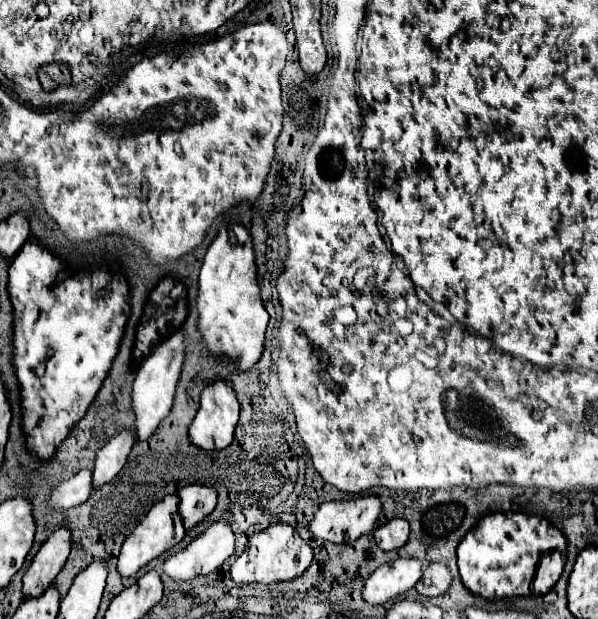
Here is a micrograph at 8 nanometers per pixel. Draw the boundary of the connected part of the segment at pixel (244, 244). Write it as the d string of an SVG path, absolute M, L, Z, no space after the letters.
M222 225L212 239L200 269L198 289L198 327L204 345L214 355L230 357L242 371L250 369L262 355L268 311L264 309L256 281L252 235L242 225Z

